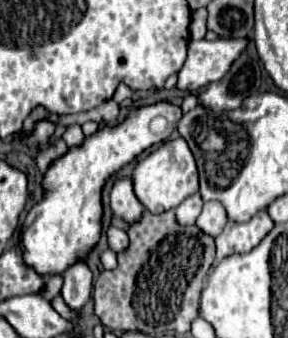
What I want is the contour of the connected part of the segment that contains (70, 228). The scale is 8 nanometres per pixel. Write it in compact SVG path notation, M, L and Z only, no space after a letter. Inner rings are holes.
M168 102L136 108L120 126L98 130L86 138L84 146L70 148L64 158L54 161L44 176L44 200L28 212L22 224L24 262L28 262L28 266L32 266L38 274L52 276L62 274L72 262L86 258L92 246L100 240L100 190L104 182L146 148L164 142L176 128L180 116L182 110ZM156 118L164 118L166 124L162 130L158 126L152 126Z

